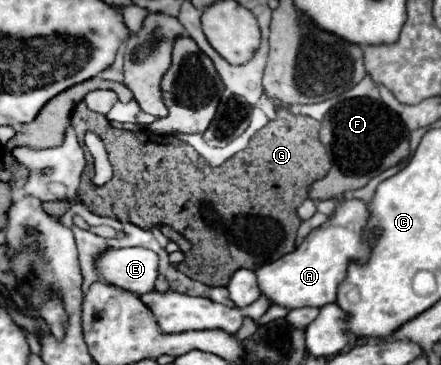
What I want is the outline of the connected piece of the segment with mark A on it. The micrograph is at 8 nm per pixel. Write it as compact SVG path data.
M358 198L340 200L332 216L320 228L312 230L294 252L270 264L264 264L262 268L256 270L262 294L266 294L274 304L286 308L300 308L300 306L322 308L326 304L336 302L338 286L346 278L348 264L352 262L366 264L382 232L378 226L368 228L370 216L372 216L370 208L364 200Z

